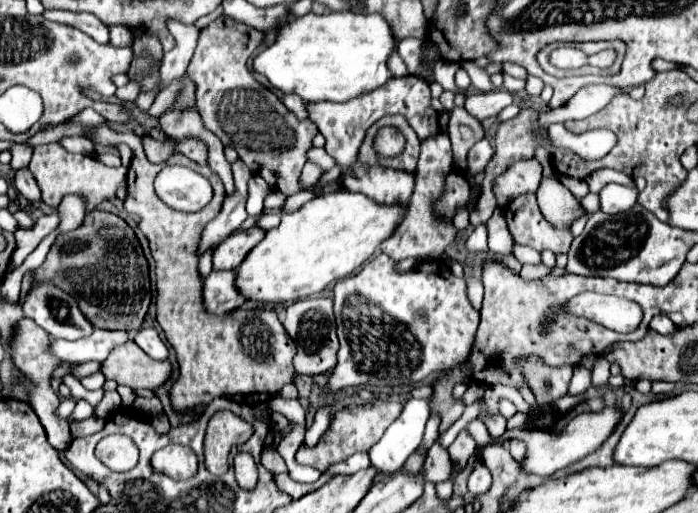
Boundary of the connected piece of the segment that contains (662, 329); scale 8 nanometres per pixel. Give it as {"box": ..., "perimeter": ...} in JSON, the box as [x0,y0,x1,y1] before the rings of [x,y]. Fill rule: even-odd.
{"box":[650,315,678,335],"perimeter":[[[664,315],[654,317],[654,319],[652,319],[652,323],[650,323],[650,327],[652,327],[652,330],[654,331],[662,333],[662,335],[670,335],[670,333],[678,331],[678,327],[676,327],[668,317],[664,317]]]}

